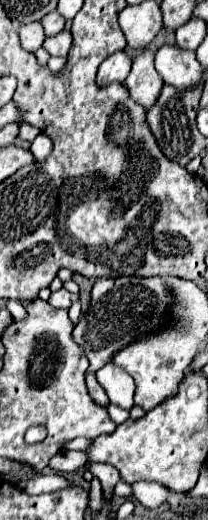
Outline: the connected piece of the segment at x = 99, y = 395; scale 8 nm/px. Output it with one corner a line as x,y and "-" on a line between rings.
88,374
88,376
86,376
86,384
88,384
88,392
90,392
92,400
94,400
98,406
108,406
108,396
106,396
104,388
98,384
98,380
96,380
94,374

